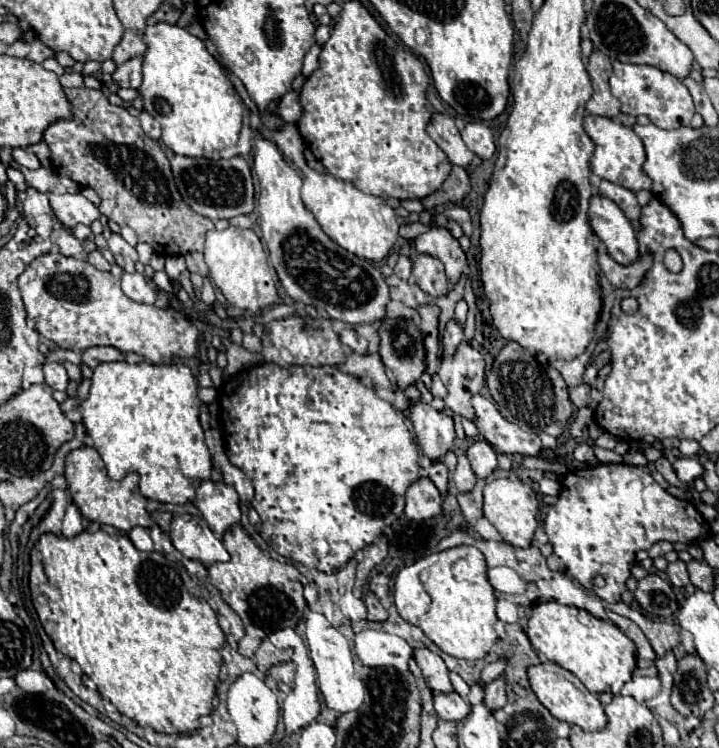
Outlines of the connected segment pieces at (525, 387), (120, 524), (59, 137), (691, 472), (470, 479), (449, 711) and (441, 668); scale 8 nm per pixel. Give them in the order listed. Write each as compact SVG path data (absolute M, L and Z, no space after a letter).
M507 343L495 357L493 369L487 377L487 389L495 399L501 415L523 431L531 427L535 433L559 437L573 415L573 405L561 375L557 375L557 371L553 371L549 365L539 365L535 357L525 353L517 343Z
M79 447L75 451L71 451L65 459L65 479L69 483L69 495L73 499L73 503L79 507L81 515L97 521L97 523L107 523L117 527L119 531L127 533L133 527L141 525L141 527L151 527L153 521L145 509L147 499L141 495L139 491L139 475L137 473L129 473L127 477L113 481L107 475L105 463L99 457L99 453L93 447Z
M65 87L63 91L67 101L71 103L71 117L51 123L43 135L45 143L51 149L53 169L83 187L95 189L101 197L99 211L121 227L129 225L139 237L139 241L149 243L155 251L159 251L159 255L185 255L191 251L203 251L205 235L209 229L213 229L213 221L205 219L203 215L197 215L185 205L175 187L175 179L171 175L171 167L161 145L149 135L145 135L139 125L139 119L133 117L127 109L111 105L101 89Z
M677 457L673 463L673 469L683 483L693 483L703 473L703 465L691 457Z
M459 455L459 463L457 463L455 471L451 473L451 479L455 481L459 491L471 491L473 489L473 483L475 483L477 477L475 477L471 465L469 465L467 455Z
M451 691L451 693L435 693L433 701L435 701L437 715L441 719L445 719L445 721L461 721L471 711L471 705L461 695L457 695L455 691Z
M421 647L421 649L413 651L413 657L415 657L427 685L433 691L451 691L453 689L451 681L449 681L449 671L439 655L431 653L427 647Z

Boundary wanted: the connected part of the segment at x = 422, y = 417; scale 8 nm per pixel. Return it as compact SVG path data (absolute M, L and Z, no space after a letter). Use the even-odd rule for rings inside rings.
M409 403L409 419L423 453L433 461L453 447L453 419L425 403Z

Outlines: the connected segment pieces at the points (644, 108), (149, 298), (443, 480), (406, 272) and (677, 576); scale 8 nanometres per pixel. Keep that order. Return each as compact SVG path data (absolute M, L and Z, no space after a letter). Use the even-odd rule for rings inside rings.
M613 63L611 75L611 93L621 101L621 111L627 115L647 115L661 129L679 129L691 123L695 115L693 99L687 87L671 73L665 73L651 65L631 65L631 63Z
M123 273L121 289L129 299L133 299L137 303L145 303L145 305L153 305L155 297L157 297L157 293L147 285L147 281L141 273Z
M435 461L433 465L429 465L427 475L429 475L429 479L431 479L431 481L437 485L437 489L441 491L441 495L445 495L445 493L447 493L449 471L447 471L447 467L443 465L443 461Z
M399 255L399 261L397 261L397 265L395 265L395 275L401 277L401 279L409 279L409 275L411 275L411 265L413 265L411 257Z
M675 561L675 563L669 563L667 567L667 581L673 585L673 587L685 587L689 583L689 574L685 569L685 563L683 561Z

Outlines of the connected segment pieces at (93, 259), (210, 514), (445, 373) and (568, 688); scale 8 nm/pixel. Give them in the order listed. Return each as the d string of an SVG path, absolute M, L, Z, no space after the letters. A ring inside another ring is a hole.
M91 251L91 253L87 255L87 261L89 261L93 267L97 267L99 271L109 271L109 269L111 269L111 265L109 265L107 259L101 255L101 251Z
M201 481L197 487L195 505L215 535L223 535L241 519L239 495L235 487L227 485L225 481Z
M465 341L455 349L453 355L443 357L437 375L441 377L443 385L449 391L449 395L445 397L445 405L457 415L473 419L475 413L469 401L485 385L483 369L485 369L485 361L481 353Z
M547 661L547 663L539 663L539 665L531 665L529 683L531 683L531 689L537 695L537 699L549 709L549 713L555 719L567 721L571 725L579 725L583 731L599 731L605 727L607 715L605 715L599 699L595 695L587 693L583 689L583 685L577 681L577 677L571 675L567 669L559 667L557 663Z

